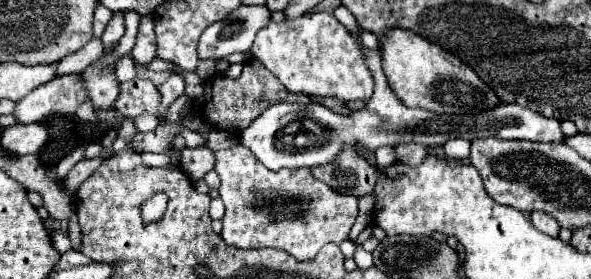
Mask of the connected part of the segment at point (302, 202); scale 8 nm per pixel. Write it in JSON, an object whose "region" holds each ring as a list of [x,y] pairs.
{"region":[[[233,145],[229,149],[215,151],[215,171],[221,179],[219,195],[225,203],[225,215],[223,215],[223,229],[221,237],[227,245],[233,245],[237,249],[263,249],[273,247],[287,251],[299,261],[309,261],[319,253],[319,249],[327,243],[341,243],[349,237],[349,231],[357,217],[357,199],[349,195],[335,193],[329,185],[323,181],[317,181],[311,177],[309,169],[281,169],[281,171],[269,171],[263,163],[251,155],[251,151],[243,145]]]}

